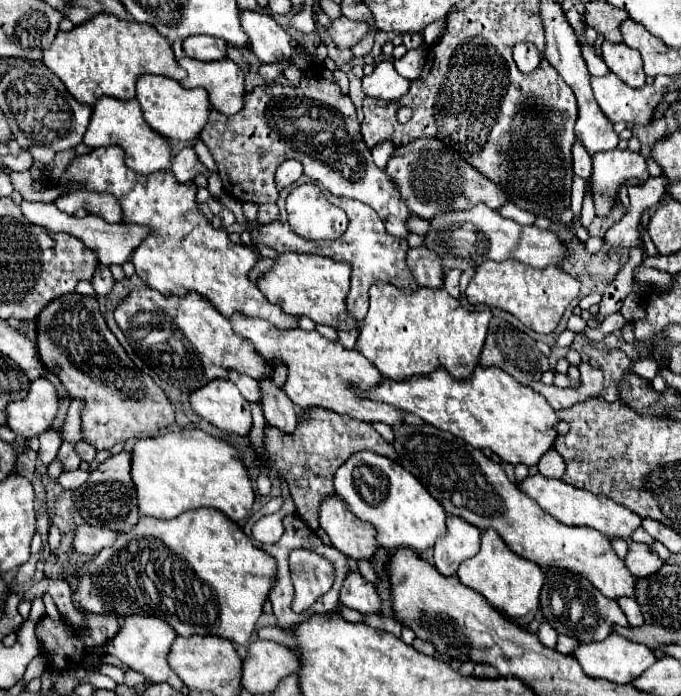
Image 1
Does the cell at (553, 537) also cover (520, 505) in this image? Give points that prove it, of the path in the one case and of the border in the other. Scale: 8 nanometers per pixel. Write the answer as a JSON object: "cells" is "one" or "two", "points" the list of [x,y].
{"cells":"one","points":[[530,526]]}

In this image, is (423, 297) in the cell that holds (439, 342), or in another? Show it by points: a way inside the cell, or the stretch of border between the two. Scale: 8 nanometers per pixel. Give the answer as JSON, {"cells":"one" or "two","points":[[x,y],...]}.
{"cells":"one","points":[[442,337],[424,332]]}

